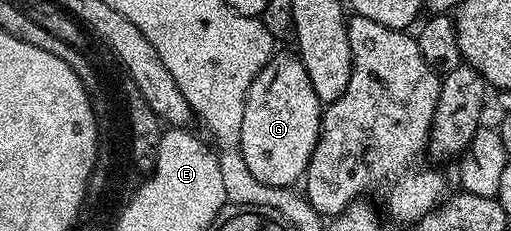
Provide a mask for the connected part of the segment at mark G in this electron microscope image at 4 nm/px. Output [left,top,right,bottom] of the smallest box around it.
[240,52,324,188]

